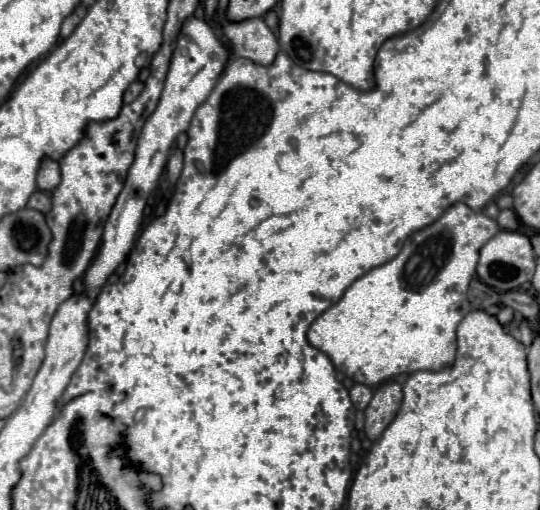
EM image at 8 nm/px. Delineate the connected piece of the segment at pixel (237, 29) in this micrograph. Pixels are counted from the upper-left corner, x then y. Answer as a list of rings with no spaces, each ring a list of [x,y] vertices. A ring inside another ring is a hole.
[[[264,17],[224,23],[224,35],[230,39],[238,57],[252,59],[260,65],[270,65],[280,51],[278,39],[264,23]]]

